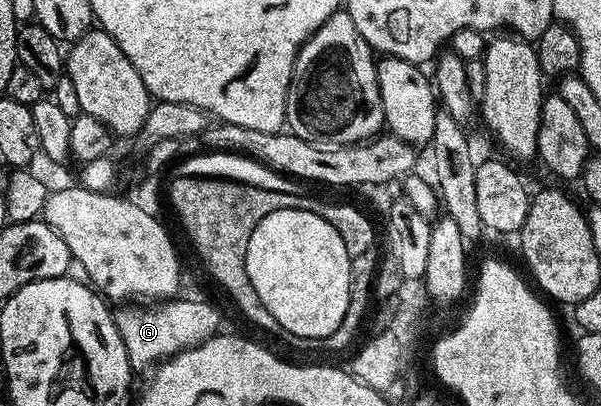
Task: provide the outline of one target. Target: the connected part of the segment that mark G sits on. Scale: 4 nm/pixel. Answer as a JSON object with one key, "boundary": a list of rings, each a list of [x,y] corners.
{"boundary":[[[180,296],[153,306],[130,302],[114,312],[114,325],[120,330],[120,338],[128,350],[131,369],[135,373],[149,373],[163,360],[184,349],[194,348],[219,333],[222,320],[219,310],[210,302],[190,300]]]}

